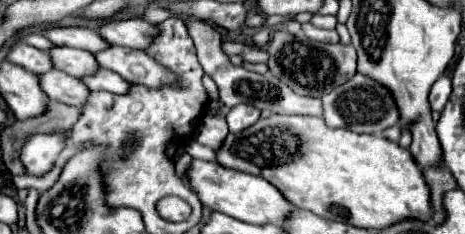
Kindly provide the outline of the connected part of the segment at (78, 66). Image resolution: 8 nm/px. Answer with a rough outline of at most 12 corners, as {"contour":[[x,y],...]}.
{"contour":[[54,46],[48,50],[56,70],[76,78],[98,70],[86,50]]}

